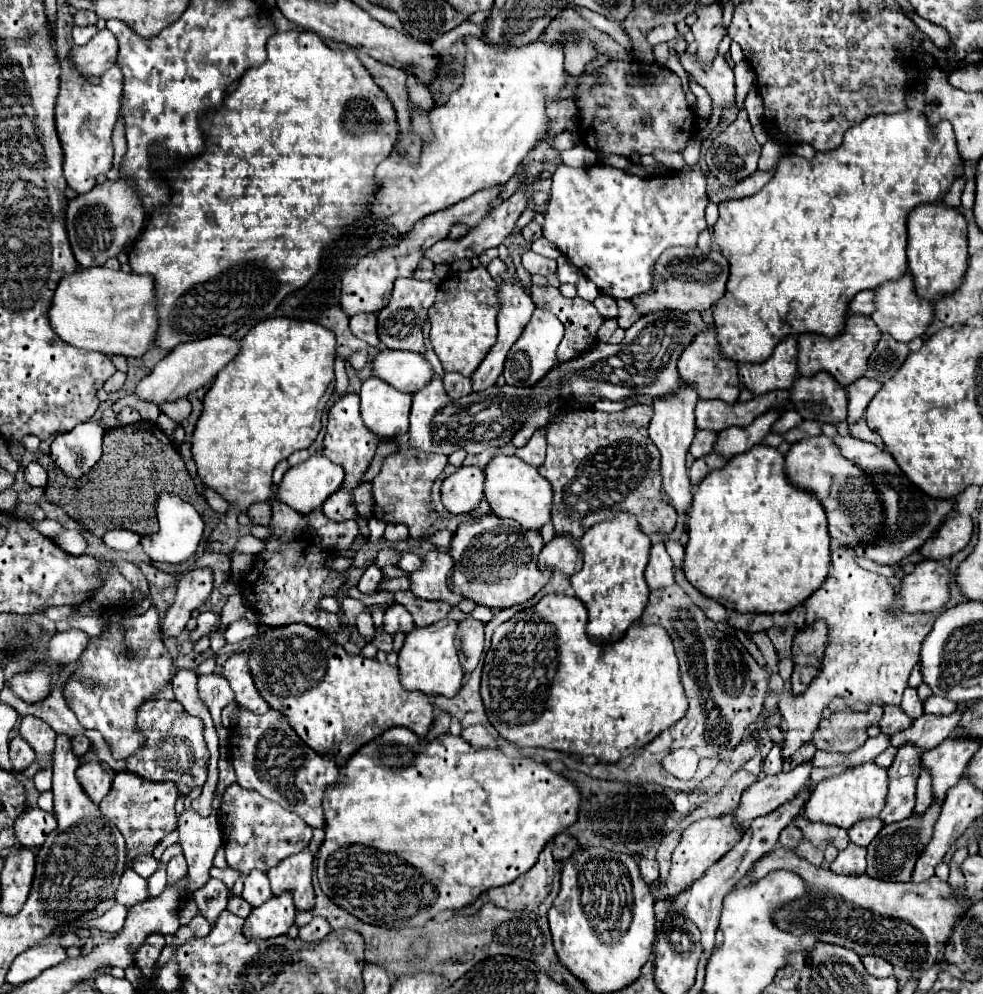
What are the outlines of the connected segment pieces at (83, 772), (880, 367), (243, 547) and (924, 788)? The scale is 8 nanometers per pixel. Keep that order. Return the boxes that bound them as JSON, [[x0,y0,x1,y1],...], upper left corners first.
[[76,763,110,805],[868,335,910,383],[234,535,266,555],[916,771,932,817]]

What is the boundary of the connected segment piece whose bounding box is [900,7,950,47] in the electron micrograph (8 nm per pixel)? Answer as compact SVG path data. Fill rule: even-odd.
M901 8L901 11L906 15L906 17L910 17L910 19L914 19L916 21L916 27L920 29L920 31L924 31L932 41L934 41L934 45L938 45L938 47L946 47L948 43L950 43L950 35L942 29L942 27L938 27L938 25L932 25L930 21L926 21L926 19L922 19L922 17L918 17L916 13L908 13L906 9Z

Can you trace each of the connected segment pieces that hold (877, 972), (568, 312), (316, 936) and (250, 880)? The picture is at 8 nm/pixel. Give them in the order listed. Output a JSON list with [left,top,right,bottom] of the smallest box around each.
[[862,955,892,977],[530,285,604,361],[300,917,332,943],[242,871,272,907]]

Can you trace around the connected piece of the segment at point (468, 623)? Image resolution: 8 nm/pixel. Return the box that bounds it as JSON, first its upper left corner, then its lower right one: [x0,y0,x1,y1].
[458,615,484,673]

